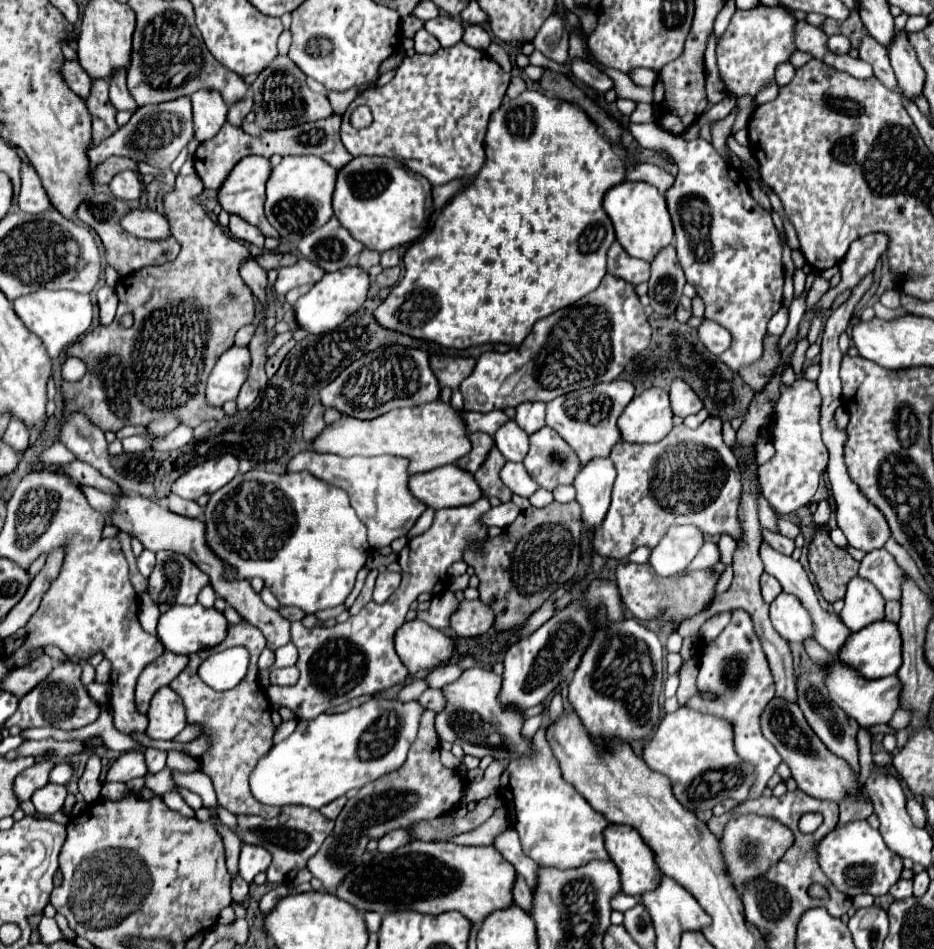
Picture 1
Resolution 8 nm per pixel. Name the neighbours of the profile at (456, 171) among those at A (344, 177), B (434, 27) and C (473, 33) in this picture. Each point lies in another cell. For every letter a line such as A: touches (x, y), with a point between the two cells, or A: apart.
A: touches (398, 161)
B: touches (451, 45)
C: touches (472, 47)

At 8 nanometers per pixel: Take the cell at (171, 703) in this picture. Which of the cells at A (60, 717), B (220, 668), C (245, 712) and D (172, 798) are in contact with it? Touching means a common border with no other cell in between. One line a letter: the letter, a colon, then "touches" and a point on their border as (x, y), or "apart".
A: apart
B: apart
C: touches (182, 702)
D: apart

